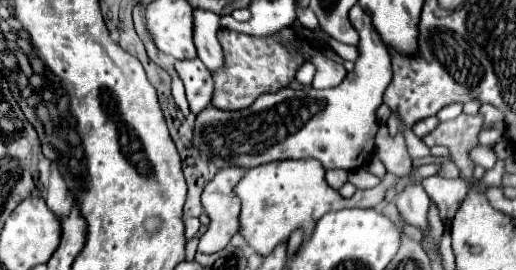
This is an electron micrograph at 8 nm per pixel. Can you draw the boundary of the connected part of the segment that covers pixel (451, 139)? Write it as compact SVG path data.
M476 113L476 115L460 115L452 121L446 121L446 123L440 123L434 131L430 131L422 141L428 145L428 147L434 147L434 145L446 145L452 153L452 159L454 163L460 167L464 179L470 181L470 185L474 183L474 177L472 177L472 169L474 169L474 163L468 159L468 149L472 149L474 145L478 145L478 133L482 129L482 115Z

